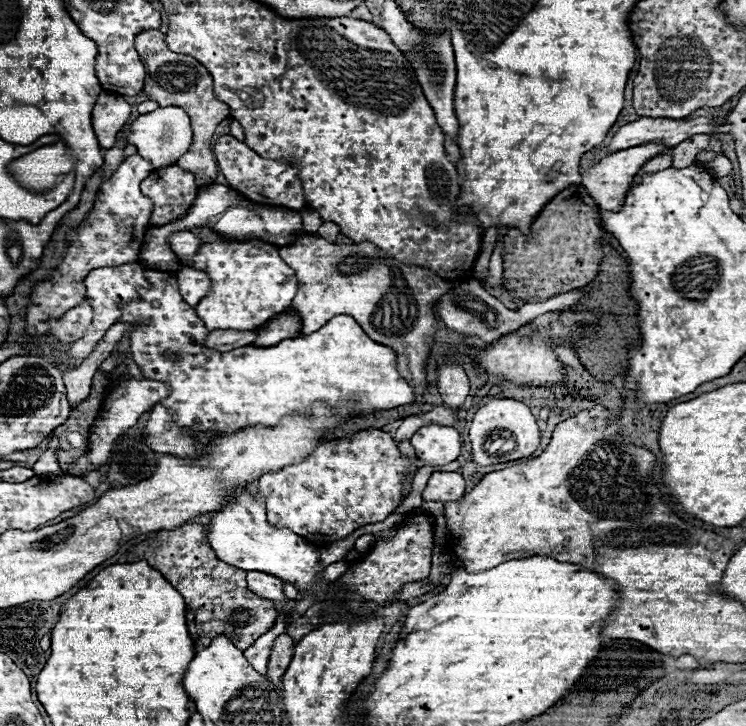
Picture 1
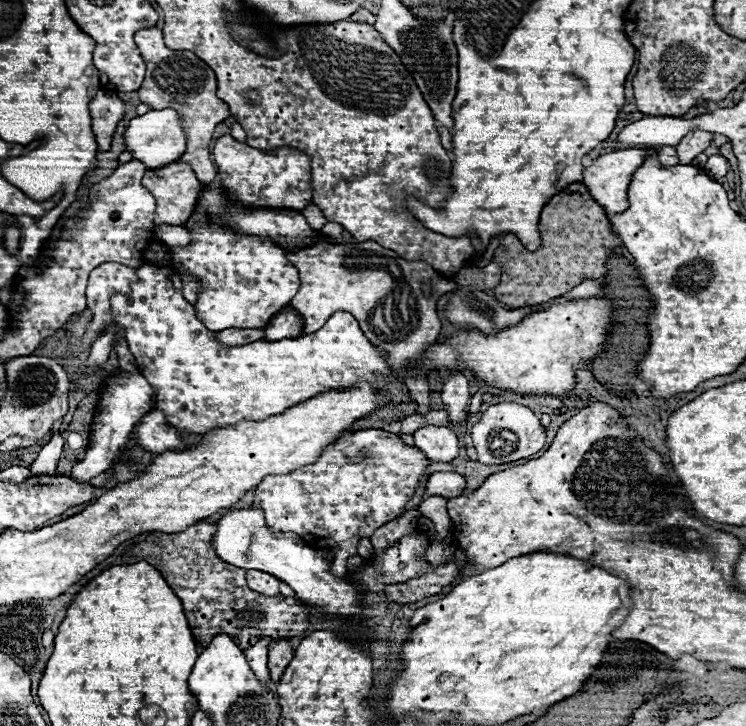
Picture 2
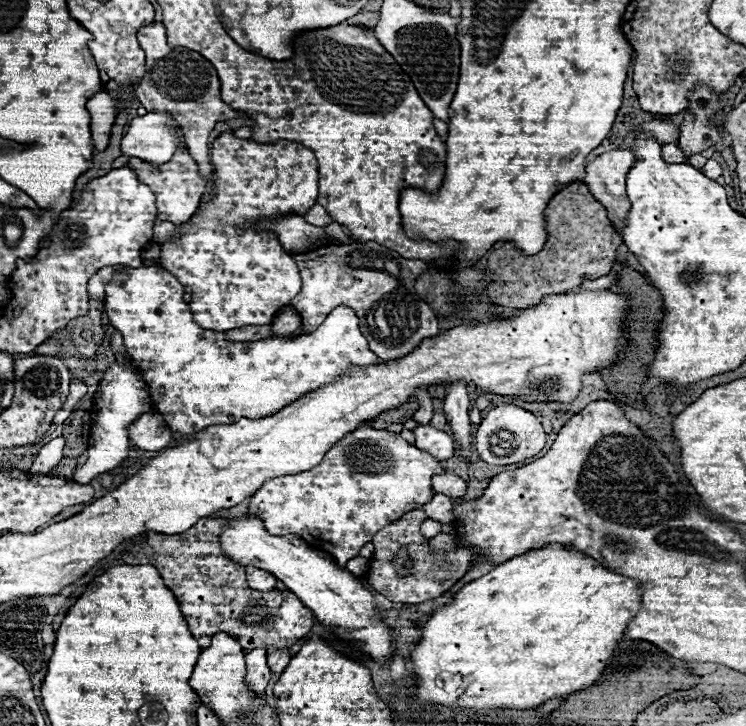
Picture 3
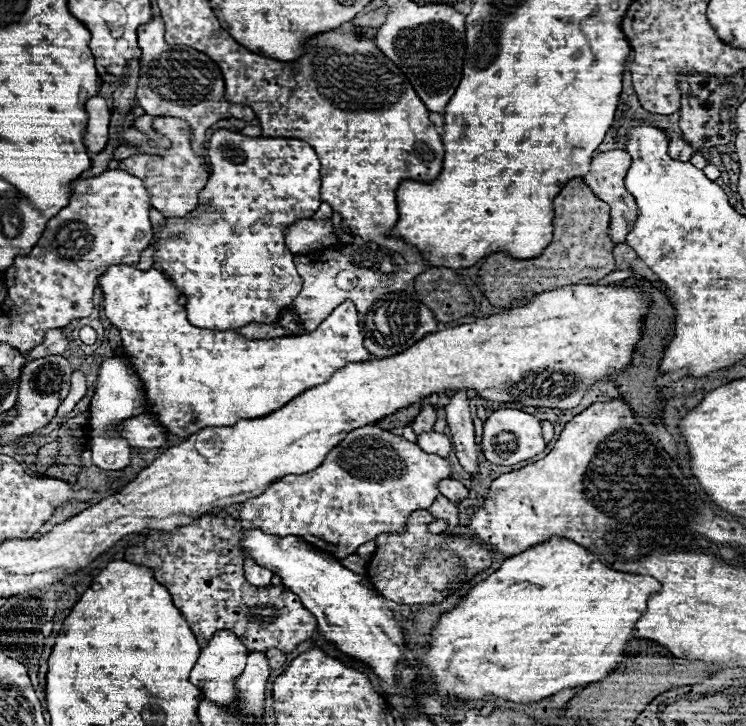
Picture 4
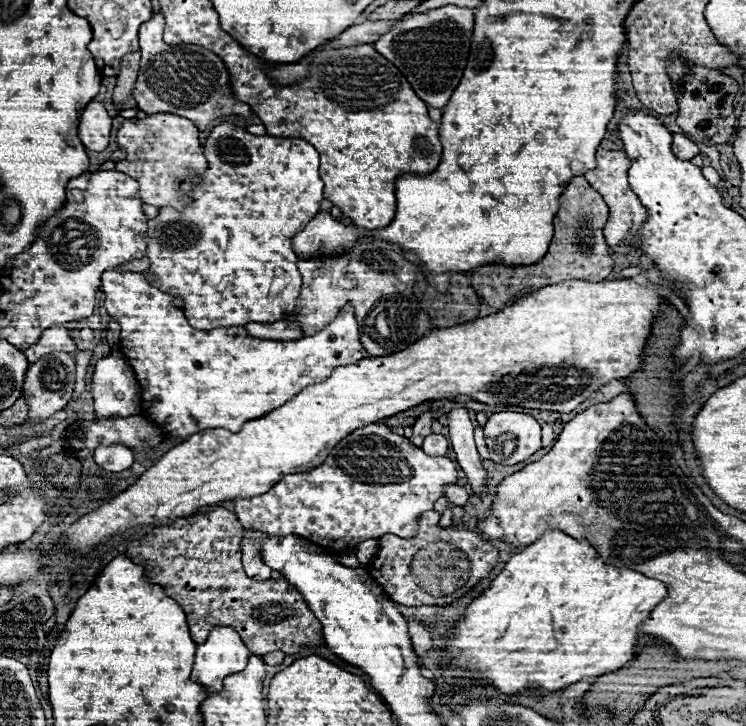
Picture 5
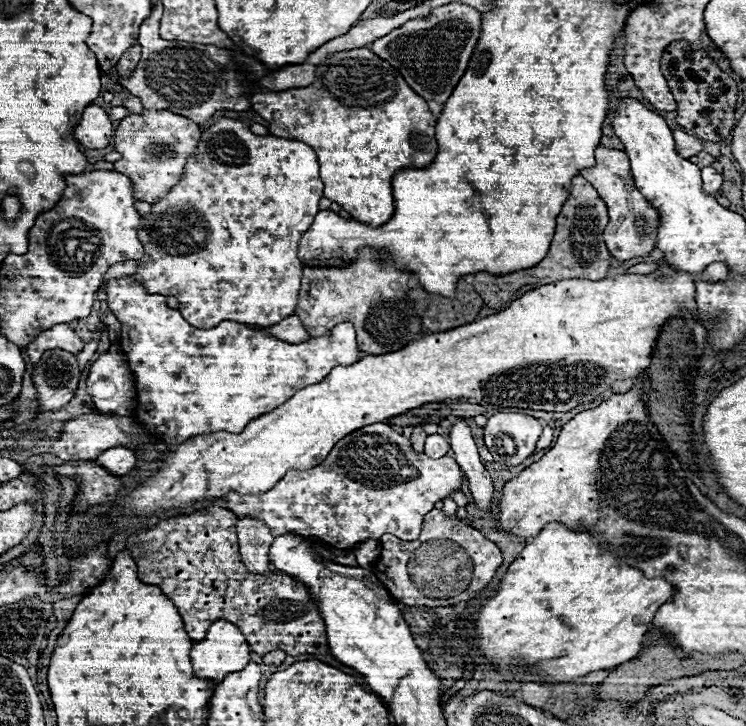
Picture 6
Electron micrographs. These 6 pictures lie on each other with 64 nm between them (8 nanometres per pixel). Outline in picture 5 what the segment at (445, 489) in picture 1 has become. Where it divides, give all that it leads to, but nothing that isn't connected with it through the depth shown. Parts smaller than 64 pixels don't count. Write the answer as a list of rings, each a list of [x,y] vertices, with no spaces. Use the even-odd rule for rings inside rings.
[[[450,484],[450,486],[446,486],[446,498],[456,506],[464,506],[468,500],[468,492],[458,484]]]

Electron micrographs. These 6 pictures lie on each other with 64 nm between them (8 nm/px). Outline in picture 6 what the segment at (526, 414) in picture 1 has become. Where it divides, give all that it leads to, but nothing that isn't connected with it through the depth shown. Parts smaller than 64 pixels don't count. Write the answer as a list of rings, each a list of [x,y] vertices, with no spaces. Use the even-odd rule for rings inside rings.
[[[494,414],[484,428],[484,442],[496,462],[516,466],[534,452],[542,428],[540,420],[526,414]],[[502,436],[510,436],[516,442],[516,452],[512,456],[506,456],[504,450],[500,450]]]

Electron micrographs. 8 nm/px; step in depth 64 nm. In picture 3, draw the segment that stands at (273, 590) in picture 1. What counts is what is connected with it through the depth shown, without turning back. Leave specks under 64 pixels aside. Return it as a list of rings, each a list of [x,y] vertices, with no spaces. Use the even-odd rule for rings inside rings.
[[[246,566],[246,578],[248,578],[250,588],[254,588],[254,590],[270,592],[270,590],[276,588],[276,578],[266,570],[260,570],[260,568],[254,568],[254,566]]]

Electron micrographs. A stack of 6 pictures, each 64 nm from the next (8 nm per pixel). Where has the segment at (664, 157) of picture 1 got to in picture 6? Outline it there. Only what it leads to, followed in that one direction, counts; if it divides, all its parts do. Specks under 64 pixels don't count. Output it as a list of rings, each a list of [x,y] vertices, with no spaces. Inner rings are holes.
[[[676,130],[674,132],[674,140],[676,140],[676,150],[678,154],[682,154],[684,158],[690,158],[690,156],[696,156],[700,154],[704,148],[702,148],[702,142],[698,138],[694,138],[692,134],[688,132],[682,132],[682,130]]]

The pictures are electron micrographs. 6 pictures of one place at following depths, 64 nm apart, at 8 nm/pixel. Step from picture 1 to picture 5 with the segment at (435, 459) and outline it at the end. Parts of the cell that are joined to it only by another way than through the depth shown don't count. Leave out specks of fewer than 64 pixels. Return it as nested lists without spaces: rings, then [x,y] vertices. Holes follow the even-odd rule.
[[[430,434],[424,438],[422,450],[430,456],[446,456],[448,454],[448,440],[442,434]]]

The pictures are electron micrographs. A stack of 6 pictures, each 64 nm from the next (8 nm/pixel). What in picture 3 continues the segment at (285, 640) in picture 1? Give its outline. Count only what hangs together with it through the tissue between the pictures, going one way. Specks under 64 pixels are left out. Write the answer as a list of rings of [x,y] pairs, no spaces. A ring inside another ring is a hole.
[[[268,648],[268,666],[274,674],[282,674],[282,670],[288,666],[290,654],[288,650],[278,650],[278,648]]]

